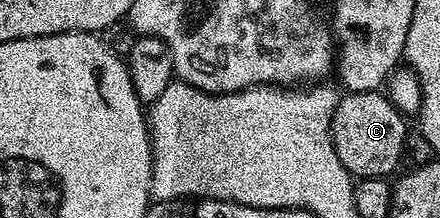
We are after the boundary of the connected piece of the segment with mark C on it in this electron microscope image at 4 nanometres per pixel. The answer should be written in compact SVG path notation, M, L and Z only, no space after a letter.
M380 91L342 95L333 115L333 145L335 154L339 154L339 162L343 162L345 169L357 178L392 177L398 171L396 168L403 164L407 135L405 120L388 95Z

